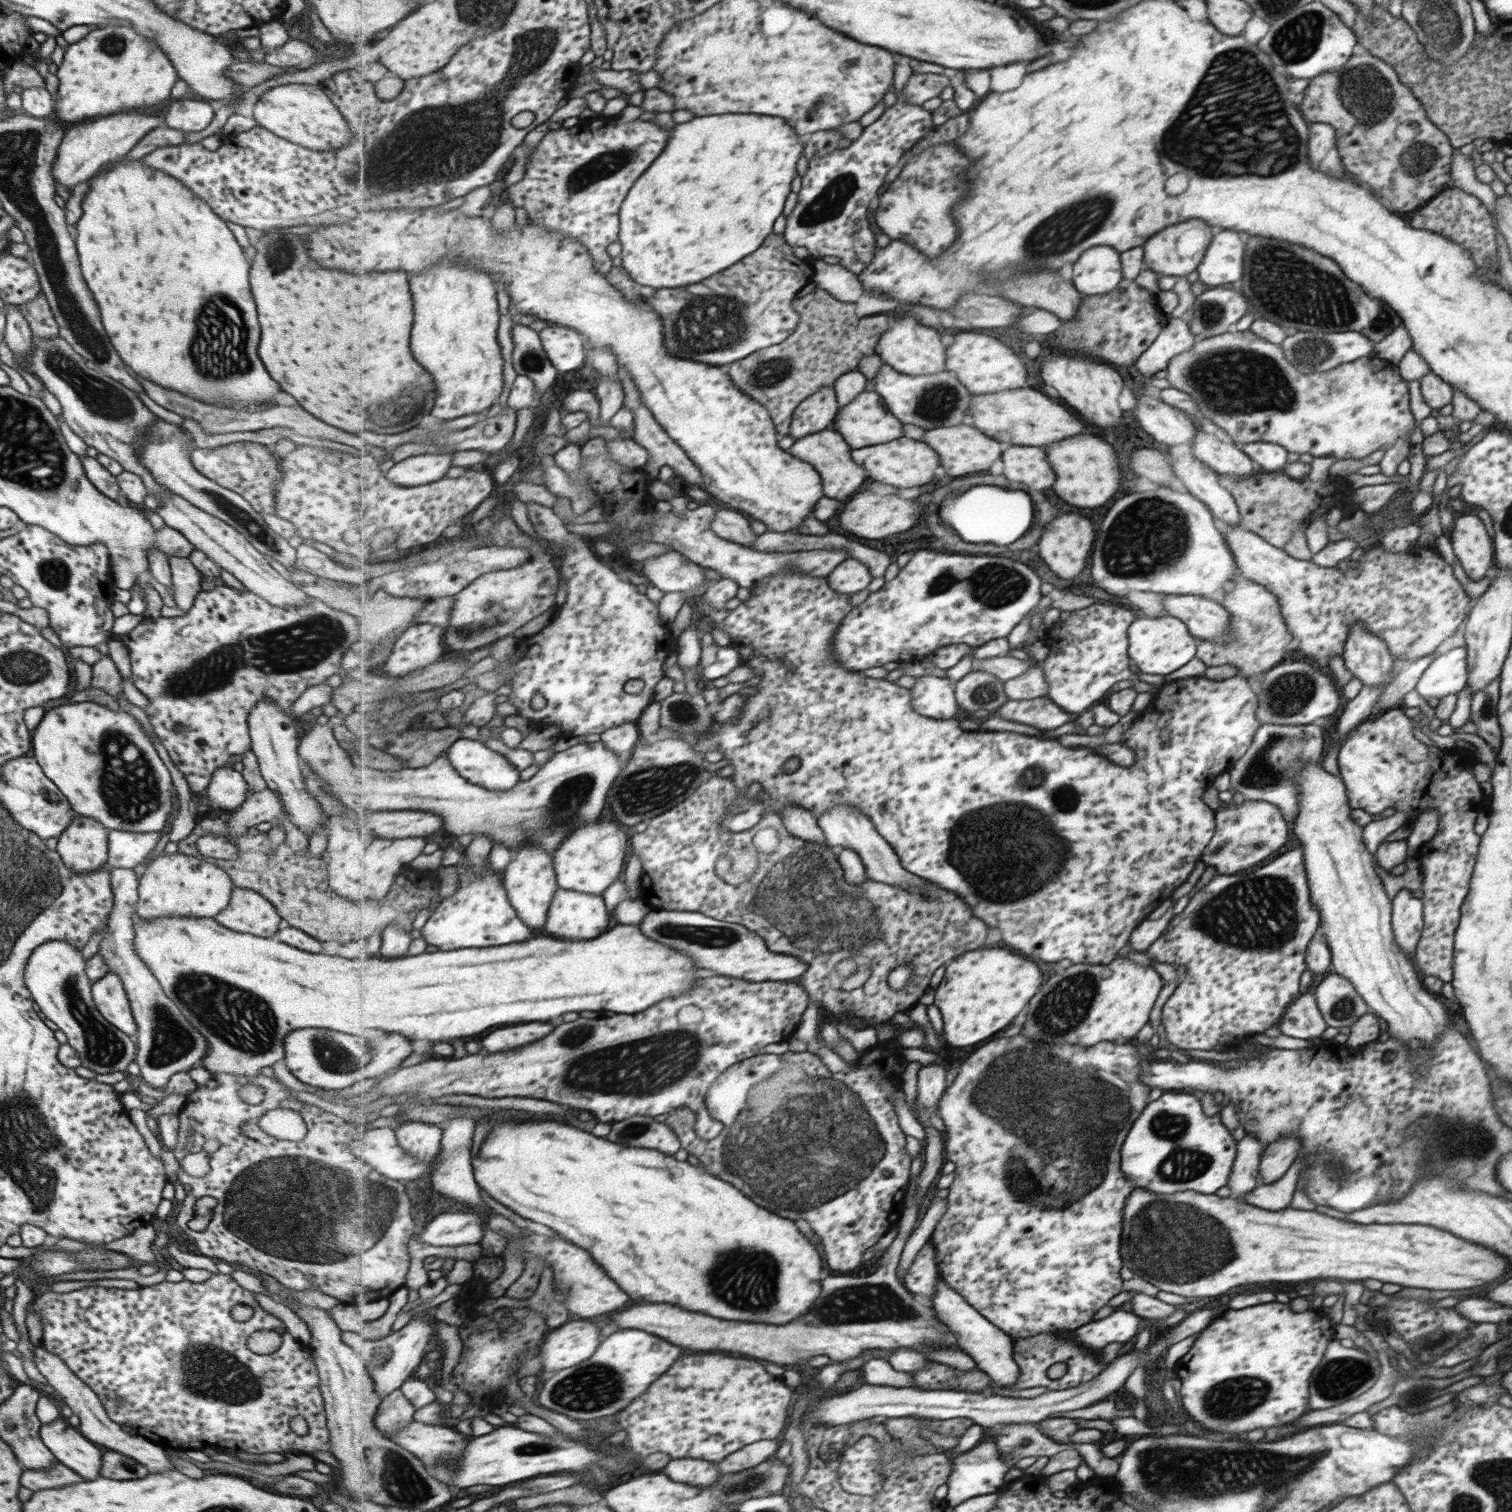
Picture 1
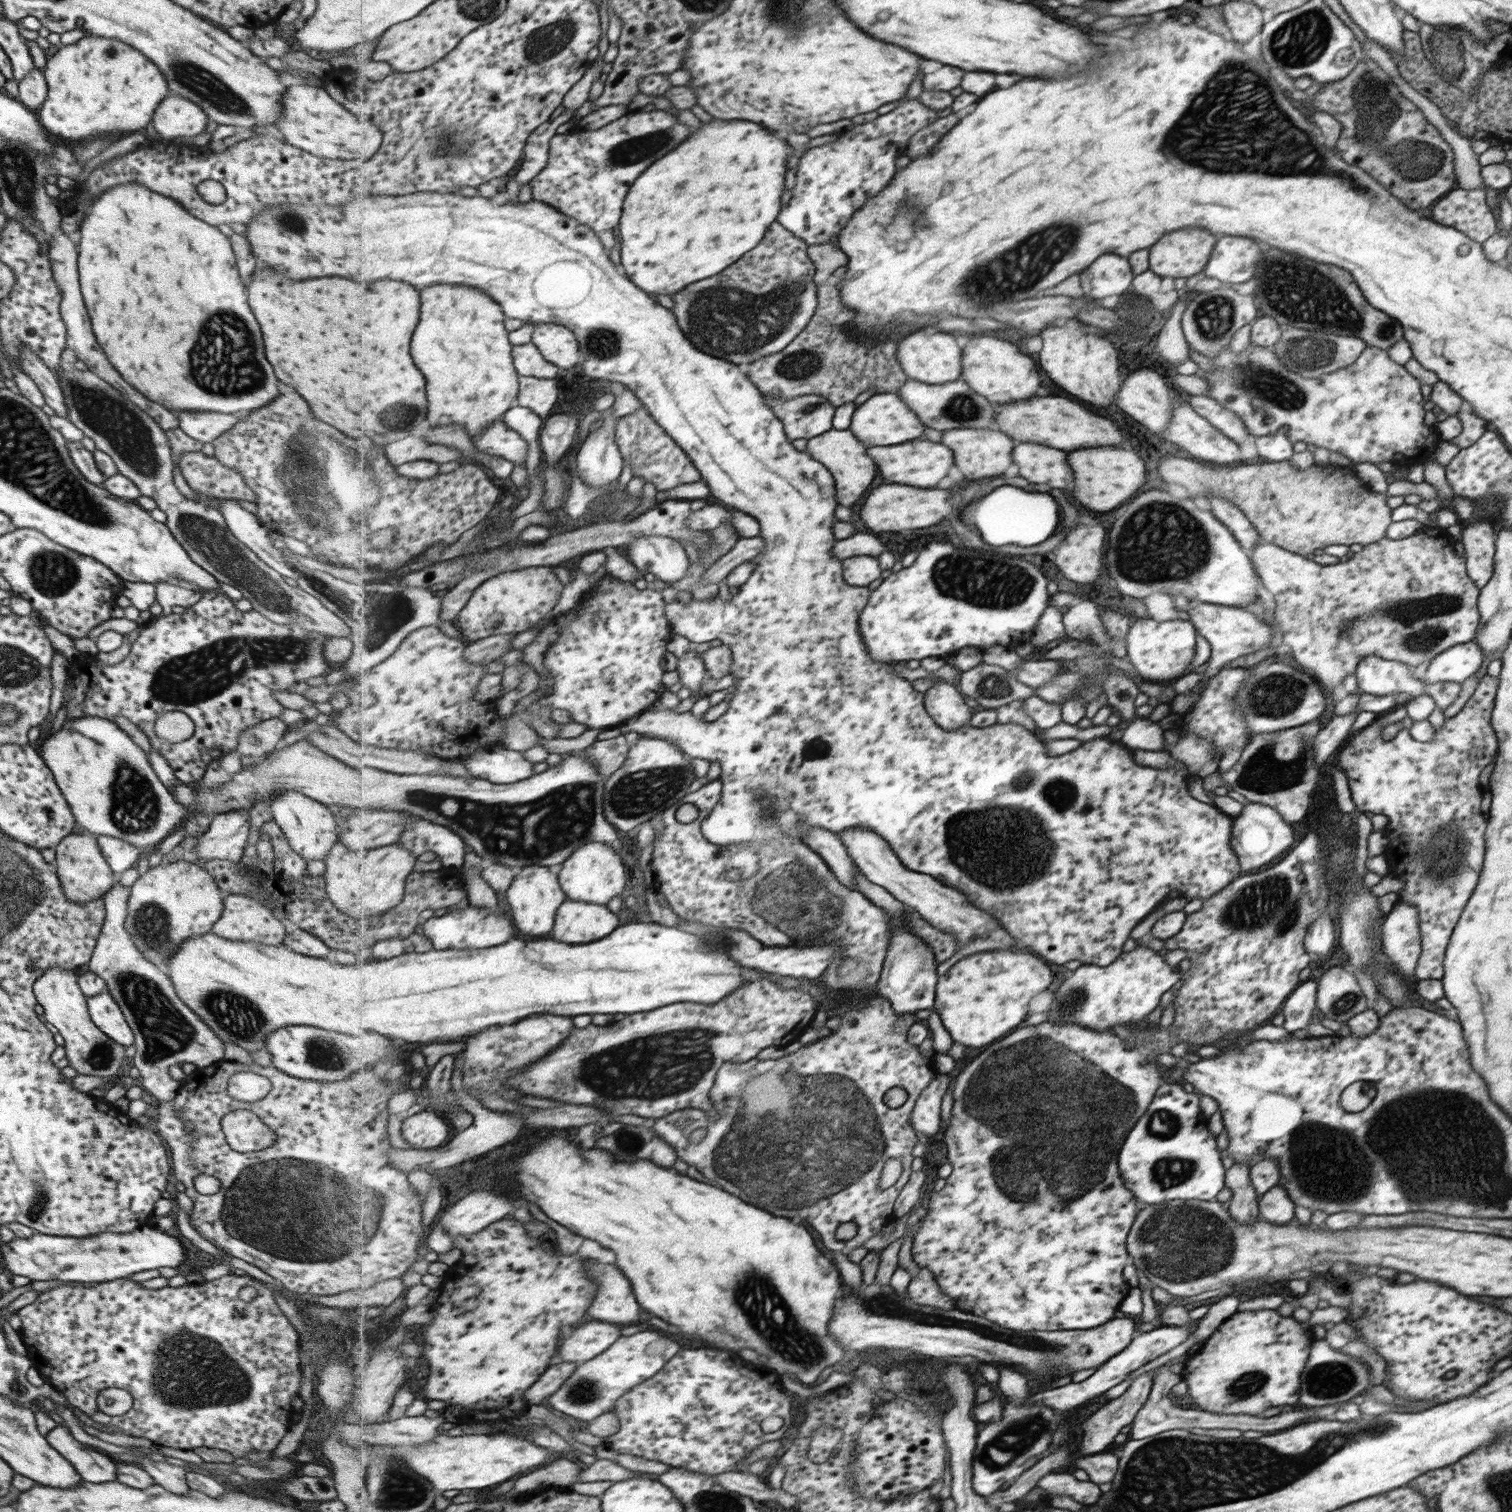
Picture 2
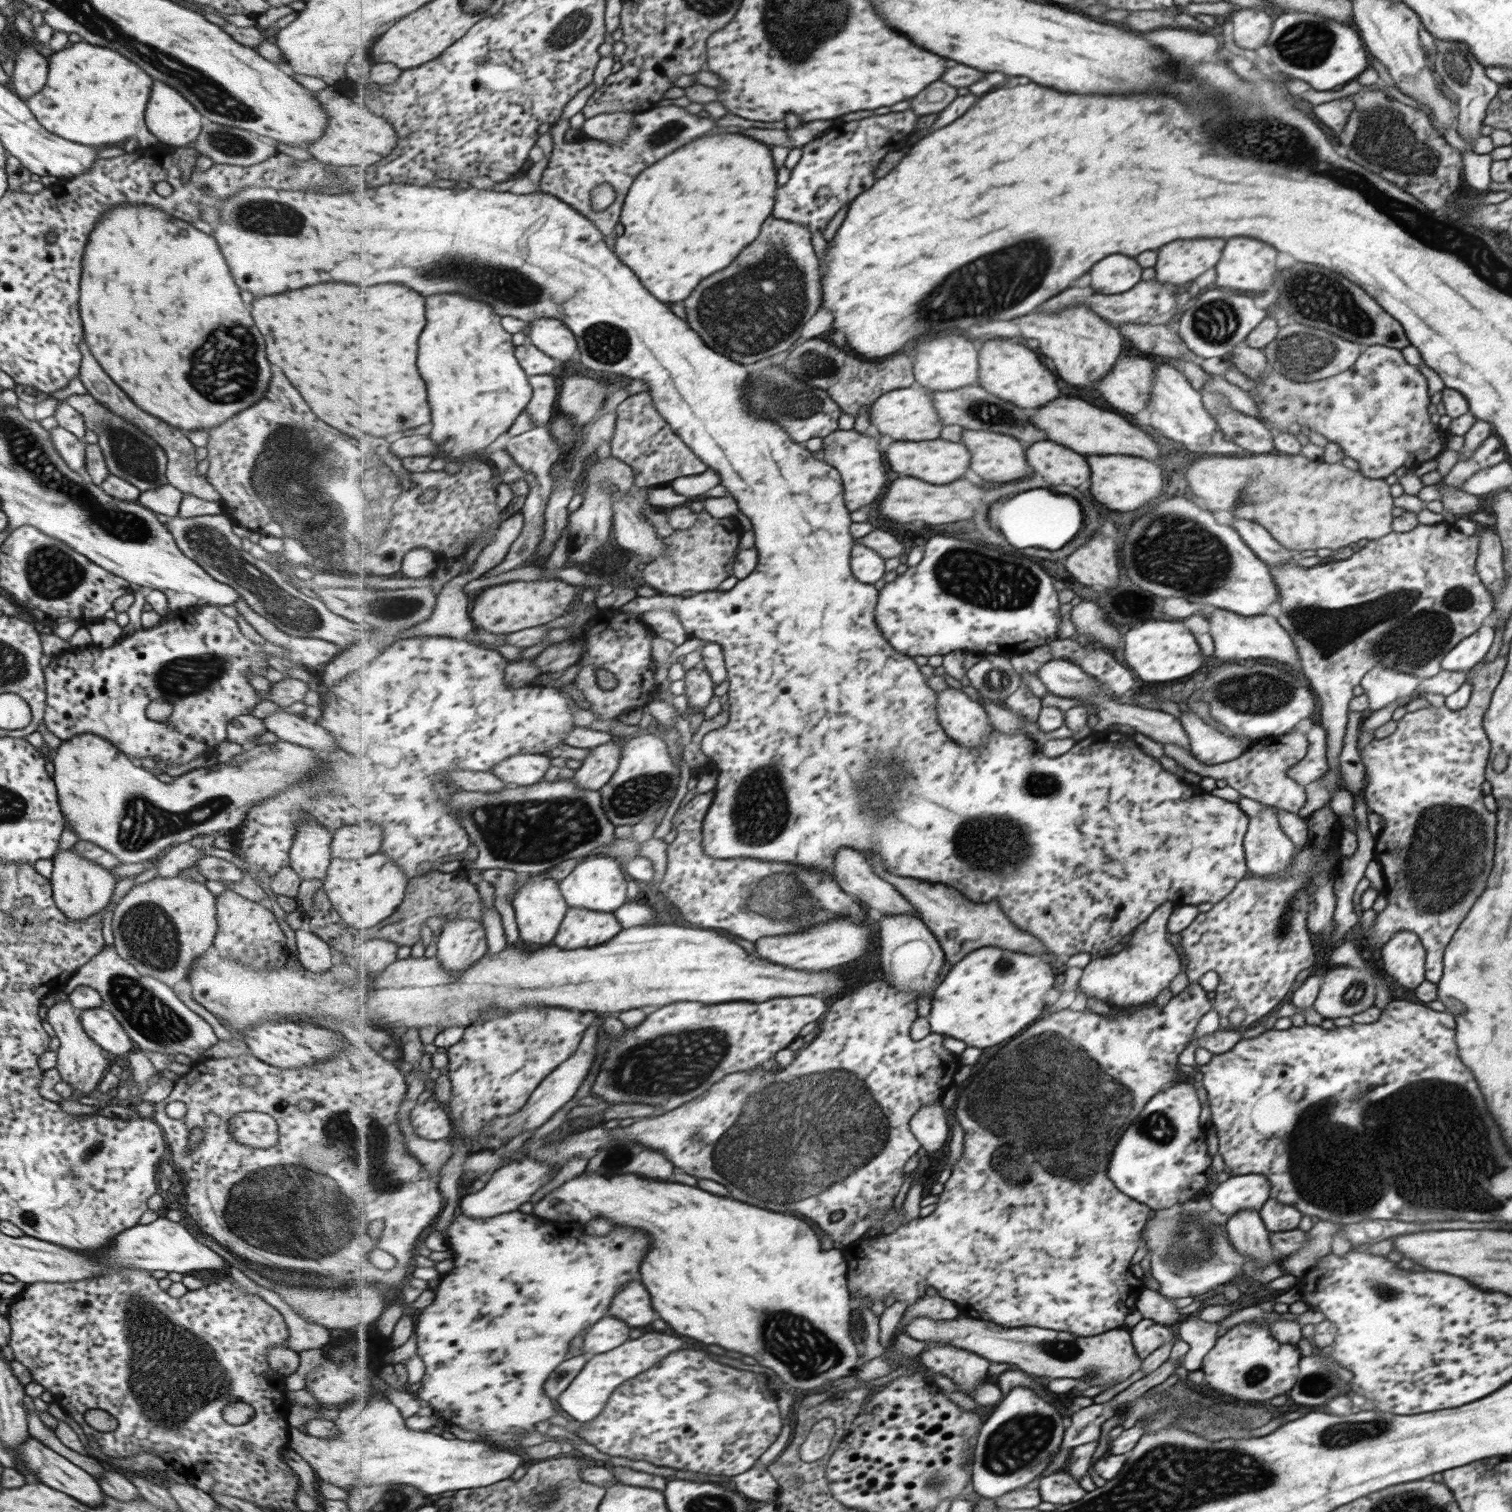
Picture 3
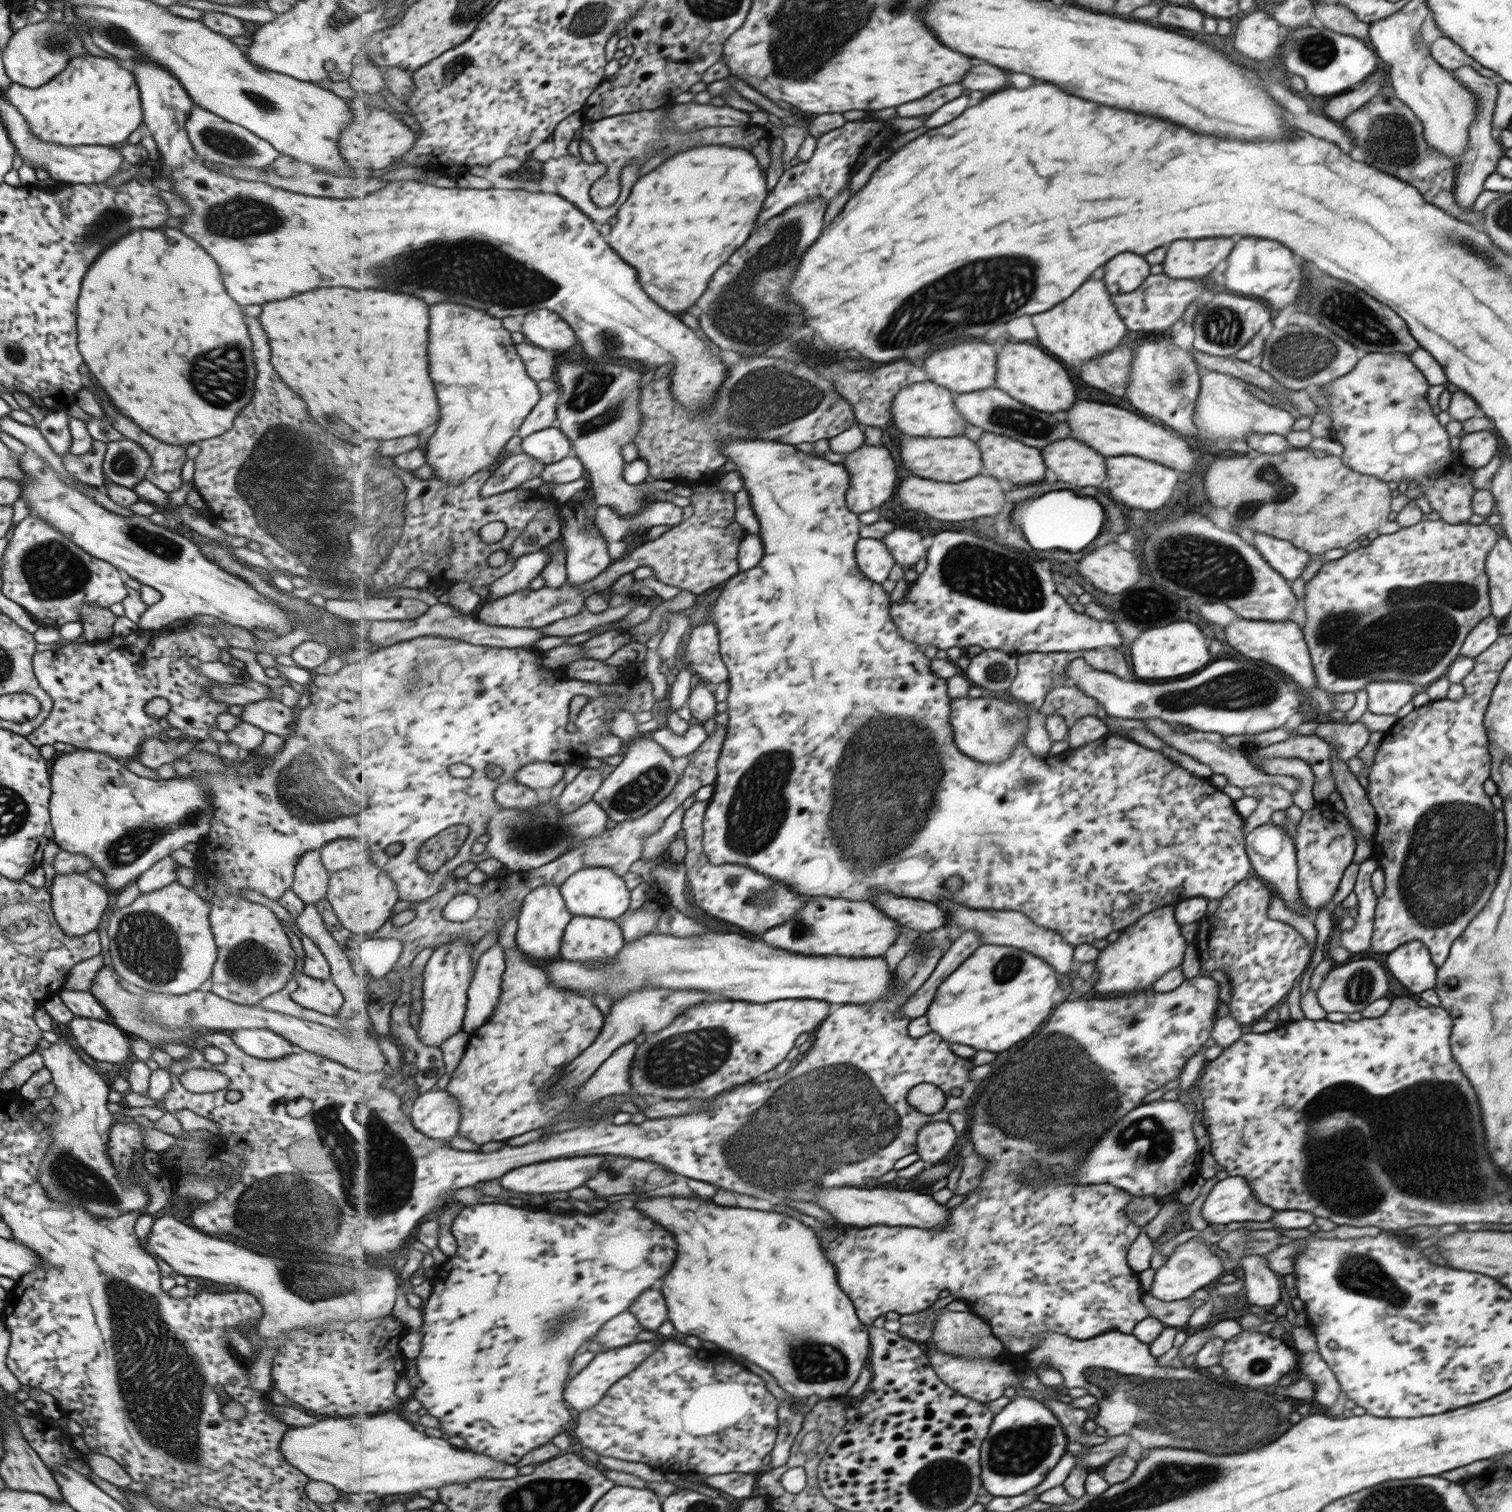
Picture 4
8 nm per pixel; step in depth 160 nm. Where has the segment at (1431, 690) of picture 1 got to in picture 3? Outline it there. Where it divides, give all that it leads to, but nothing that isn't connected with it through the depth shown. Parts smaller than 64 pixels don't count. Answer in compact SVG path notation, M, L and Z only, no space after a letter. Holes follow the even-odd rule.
M1481 626L1476 633L1464 638L1441 657L1440 668L1467 673L1489 652L1489 646L1493 644L1493 634L1494 628Z

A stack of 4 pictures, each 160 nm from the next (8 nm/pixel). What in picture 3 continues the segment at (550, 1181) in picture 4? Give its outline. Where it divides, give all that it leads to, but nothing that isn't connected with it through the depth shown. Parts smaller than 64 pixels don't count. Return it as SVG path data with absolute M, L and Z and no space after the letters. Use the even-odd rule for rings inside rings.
M523 1158L519 1162L513 1162L513 1164L497 1170L493 1180L478 1190L477 1194L469 1190L469 1194L462 1196L458 1213L466 1214L471 1218L493 1218L499 1214L515 1212L551 1178L551 1174L553 1174L551 1166L543 1166L531 1158Z

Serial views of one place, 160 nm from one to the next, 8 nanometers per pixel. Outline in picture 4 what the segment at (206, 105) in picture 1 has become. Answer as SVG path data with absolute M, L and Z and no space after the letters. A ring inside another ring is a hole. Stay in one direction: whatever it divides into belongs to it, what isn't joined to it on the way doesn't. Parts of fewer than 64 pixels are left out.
M133 61L133 69L135 82L139 91L140 107L142 110L142 124L147 127L151 138L156 142L160 157L157 159L161 164L161 176L172 178L175 183L171 192L179 194L188 204L191 213L189 215L179 216L183 218L183 223L178 226L183 234L189 238L199 242L203 250L217 262L219 270L221 270L221 278L225 282L225 290L227 294L241 306L245 304L263 304L263 302L271 302L271 300L283 300L289 296L295 296L299 292L305 290L313 290L313 288L325 288L325 286L347 286L347 288L357 288L357 290L397 290L397 292L409 292L413 296L423 298L429 304L437 304L437 302L457 302L457 304L469 304L479 310L487 311L490 315L497 318L505 318L506 316L519 316L547 308L553 310L557 314L561 314L576 331L576 335L582 348L585 348L583 355L591 359L605 360L637 360L645 366L656 368L665 366L665 364L673 364L673 369L669 375L672 380L672 393L674 398L686 408L688 412L692 410L706 410L713 400L715 394L728 380L729 372L727 372L727 364L723 362L723 358L719 353L715 354L713 348L709 346L709 342L705 342L703 338L697 336L697 332L693 328L689 328L687 324L683 324L680 318L675 314L667 312L657 302L653 302L649 298L649 294L643 290L641 282L639 282L639 274L633 266L629 266L601 236L601 232L597 230L599 225L580 207L575 206L573 202L569 202L564 196L559 193L545 192L529 192L524 189L468 189L467 187L456 186L454 188L439 188L431 186L431 184L423 184L415 180L401 180L401 182L389 182L387 188L381 188L373 194L359 196L359 198L315 198L313 195L299 194L293 191L283 190L281 187L272 187L264 182L253 182L245 179L238 179L223 175L219 172L211 171L203 166L201 158L199 158L192 149L188 141L187 134L183 130L185 120L189 116L193 105L185 92L185 89L179 84L179 81L163 67L151 62Z

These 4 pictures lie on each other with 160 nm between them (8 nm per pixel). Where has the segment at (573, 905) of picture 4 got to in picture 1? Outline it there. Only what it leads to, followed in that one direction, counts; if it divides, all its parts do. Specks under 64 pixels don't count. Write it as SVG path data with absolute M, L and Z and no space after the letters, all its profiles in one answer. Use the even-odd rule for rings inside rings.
M601 820L575 829L554 852L558 885L567 890L601 895L620 880L627 858L627 834L619 822Z

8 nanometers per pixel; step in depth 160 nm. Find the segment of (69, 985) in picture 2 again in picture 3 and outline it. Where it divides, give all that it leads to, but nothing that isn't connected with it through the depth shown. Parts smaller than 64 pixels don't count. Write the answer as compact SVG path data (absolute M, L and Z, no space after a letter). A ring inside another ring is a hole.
M57 1000L50 1008L47 1009L45 1021L49 1023L55 1037L59 1040L59 1046L56 1050L56 1065L54 1066L61 1077L61 1081L67 1082L73 1088L73 1093L79 1094L79 1098L88 1096L97 1089L97 1084L101 1077L106 1073L110 1064L105 1058L104 1050L89 1038L81 1024L79 1024L78 1012L72 1007L67 1000Z

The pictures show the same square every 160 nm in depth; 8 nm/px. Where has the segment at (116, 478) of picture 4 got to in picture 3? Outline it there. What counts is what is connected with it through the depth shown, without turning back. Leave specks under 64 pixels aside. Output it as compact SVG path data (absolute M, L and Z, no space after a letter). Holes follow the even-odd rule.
M89 393L73 394L63 401L81 415L85 430L92 430L97 434L96 443L102 452L108 475L125 480L140 492L155 490L167 485L167 480L165 480L166 456L163 449L152 438L149 438L134 424L106 409Z

